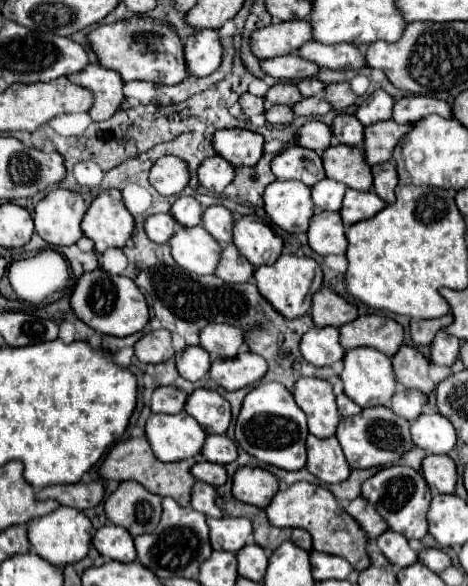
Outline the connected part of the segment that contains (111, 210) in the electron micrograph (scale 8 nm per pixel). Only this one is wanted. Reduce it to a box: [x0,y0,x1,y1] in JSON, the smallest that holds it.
[81,189,133,253]

